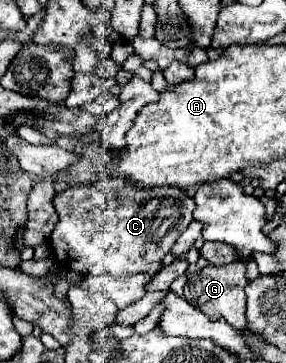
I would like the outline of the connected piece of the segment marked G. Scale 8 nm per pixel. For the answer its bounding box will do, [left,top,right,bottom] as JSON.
[183,261,247,329]

